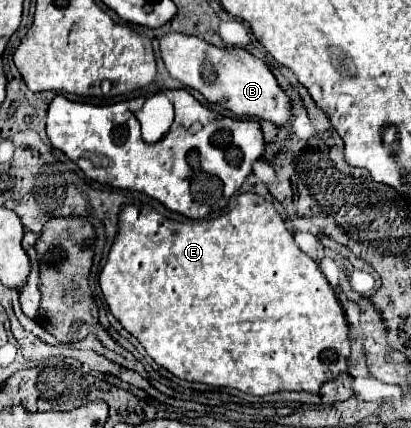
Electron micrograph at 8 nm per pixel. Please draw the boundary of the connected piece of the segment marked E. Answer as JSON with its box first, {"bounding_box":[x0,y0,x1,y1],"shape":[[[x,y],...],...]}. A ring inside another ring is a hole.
{"bounding_box":[98,192,350,396],"shape":[[[254,192],[240,194],[232,210],[212,220],[178,222],[162,216],[152,206],[136,206],[136,204],[122,206],[118,214],[118,232],[98,282],[110,312],[122,324],[122,328],[128,330],[144,346],[144,350],[154,362],[158,362],[162,368],[166,368],[168,372],[172,372],[182,380],[204,382],[210,386],[228,386],[228,388],[248,392],[252,396],[266,396],[272,392],[318,392],[324,382],[334,380],[340,372],[346,370],[346,362],[350,356],[348,324],[346,324],[344,310],[336,298],[336,292],[332,290],[330,282],[322,274],[318,262],[298,248],[292,232],[288,232],[274,204],[266,202],[262,196]]]}

